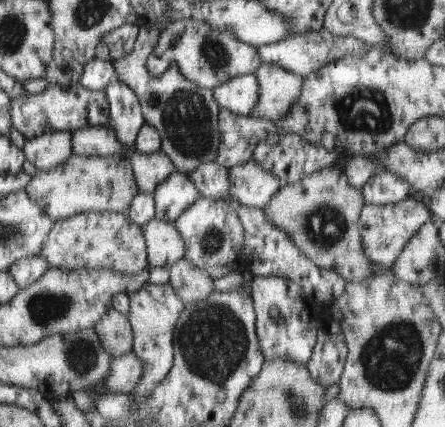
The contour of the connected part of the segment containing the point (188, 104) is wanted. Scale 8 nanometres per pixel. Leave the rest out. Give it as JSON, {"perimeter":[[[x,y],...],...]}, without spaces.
{"perimeter":[[[154,25],[140,26],[140,37],[136,39],[133,50],[124,60],[113,60],[115,76],[134,90],[142,108],[144,120],[153,126],[162,139],[162,151],[170,158],[174,169],[179,173],[189,173],[205,163],[215,161],[218,146],[220,108],[211,89],[203,88],[182,76],[175,66],[154,77],[146,69],[146,59],[158,43],[160,33]]]}

